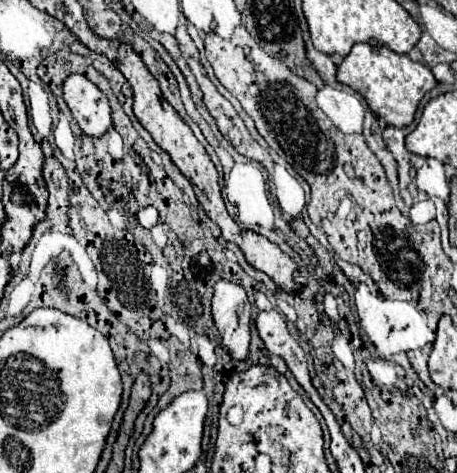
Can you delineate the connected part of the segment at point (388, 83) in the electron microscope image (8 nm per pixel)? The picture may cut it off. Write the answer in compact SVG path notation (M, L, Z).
M355 43L349 55L343 57L343 63L337 67L337 81L361 93L369 109L393 127L409 125L419 101L437 85L429 67L415 63L407 55L399 55L387 47L373 47L367 43Z

